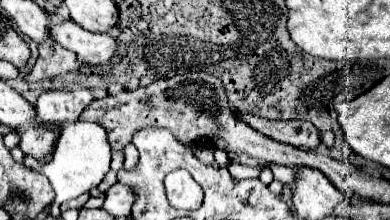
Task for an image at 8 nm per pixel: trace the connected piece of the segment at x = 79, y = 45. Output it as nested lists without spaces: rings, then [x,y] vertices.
[[[53,21],[49,33],[53,33],[55,43],[73,51],[83,63],[89,65],[107,63],[117,49],[113,35],[89,33],[87,29],[79,27],[75,21],[63,21],[63,23]]]

